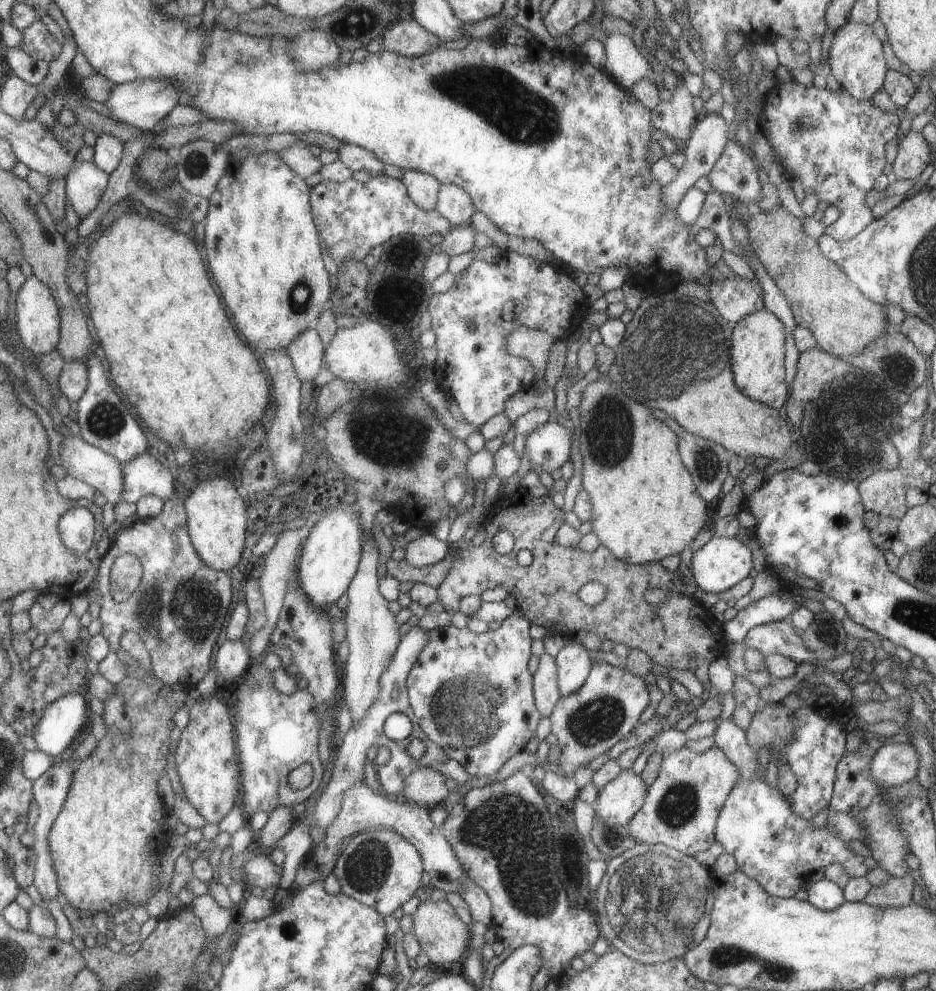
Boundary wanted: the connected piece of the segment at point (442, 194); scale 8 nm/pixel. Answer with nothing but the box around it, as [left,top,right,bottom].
[437,183,476,227]

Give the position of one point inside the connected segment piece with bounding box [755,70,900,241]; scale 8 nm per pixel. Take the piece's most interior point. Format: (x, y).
(833, 143)

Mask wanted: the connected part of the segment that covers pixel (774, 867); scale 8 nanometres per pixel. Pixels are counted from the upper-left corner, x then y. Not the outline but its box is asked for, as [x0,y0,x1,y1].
[713,718,868,899]

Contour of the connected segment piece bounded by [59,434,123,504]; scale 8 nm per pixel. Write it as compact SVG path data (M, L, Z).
M71 434L59 446L59 459L67 474L94 486L97 494L103 494L112 504L119 502L123 463L117 458Z

